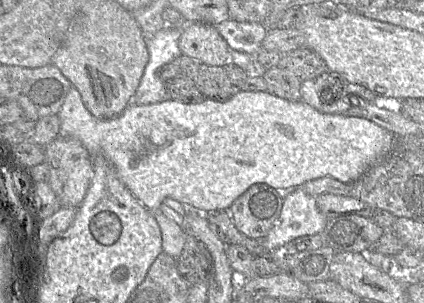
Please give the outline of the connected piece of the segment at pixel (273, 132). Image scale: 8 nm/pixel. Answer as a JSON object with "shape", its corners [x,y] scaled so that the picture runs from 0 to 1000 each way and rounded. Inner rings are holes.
{"shape":[[[170,284],[137,383],[144,446],[186,462],[215,515],[243,512],[267,545],[290,607],[349,693],[373,693],[392,653],[403,653],[436,677],[443,693],[479,706],[538,696],[550,667],[599,607],[627,607],[649,624],[703,620],[726,597],[759,584],[783,584],[809,604],[833,604],[917,495],[929,459],[929,442],[861,389],[757,373],[712,330],[672,330],[632,300],[568,300],[538,330],[483,323],[476,337],[458,343],[429,340],[408,327],[349,347],[307,340],[281,380],[259,393],[231,393],[208,366],[186,300]]]}

